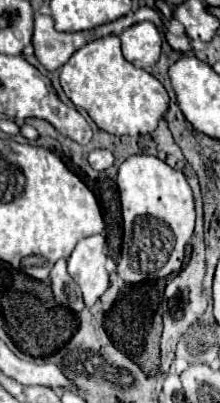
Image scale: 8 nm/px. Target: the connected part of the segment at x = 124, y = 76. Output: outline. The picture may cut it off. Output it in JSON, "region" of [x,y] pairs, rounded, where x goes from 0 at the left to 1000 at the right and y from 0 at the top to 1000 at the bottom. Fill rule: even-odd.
{"region":[[[518,84],[418,99],[336,129],[273,169],[273,208],[336,263],[382,268],[455,323],[527,337],[627,337],[709,323],[773,258],[745,213],[555,139],[545,94]]]}

